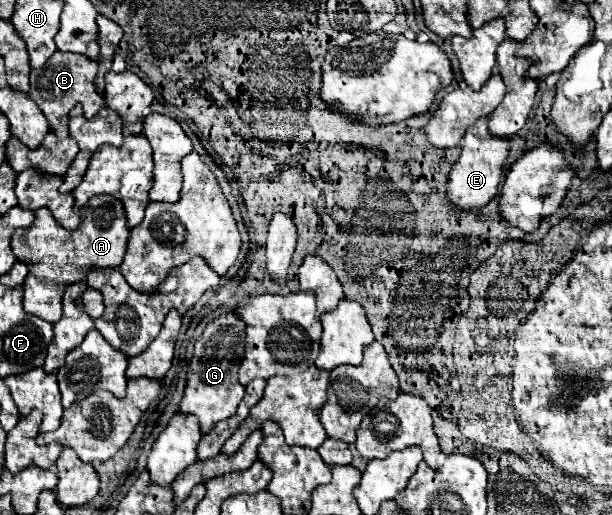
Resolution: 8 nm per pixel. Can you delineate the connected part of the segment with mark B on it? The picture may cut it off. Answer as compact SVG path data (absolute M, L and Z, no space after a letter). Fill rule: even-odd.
M56 51L40 69L32 69L28 93L36 101L36 105L44 111L46 119L50 121L50 129L58 131L62 139L68 135L68 113L76 103L86 101L92 103L104 99L94 87L96 73L98 73L98 61L92 61L86 55L62 53L62 51Z

